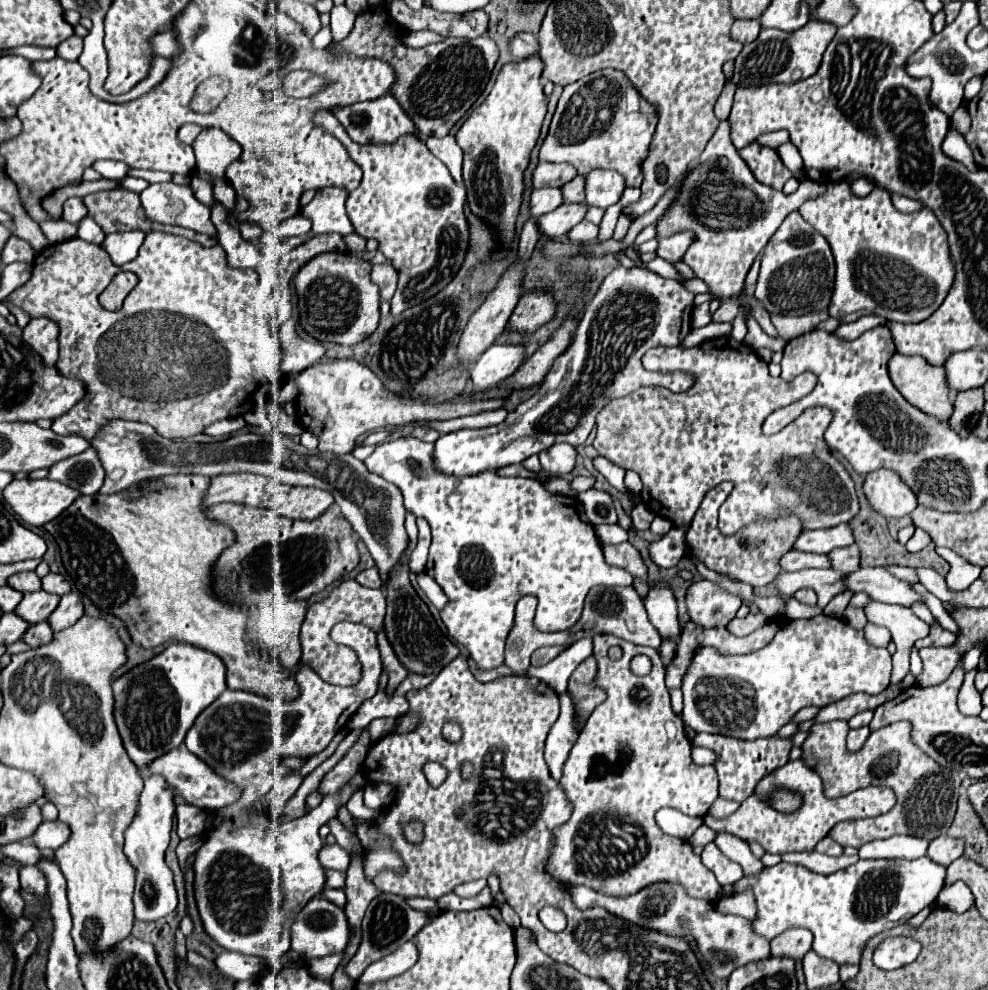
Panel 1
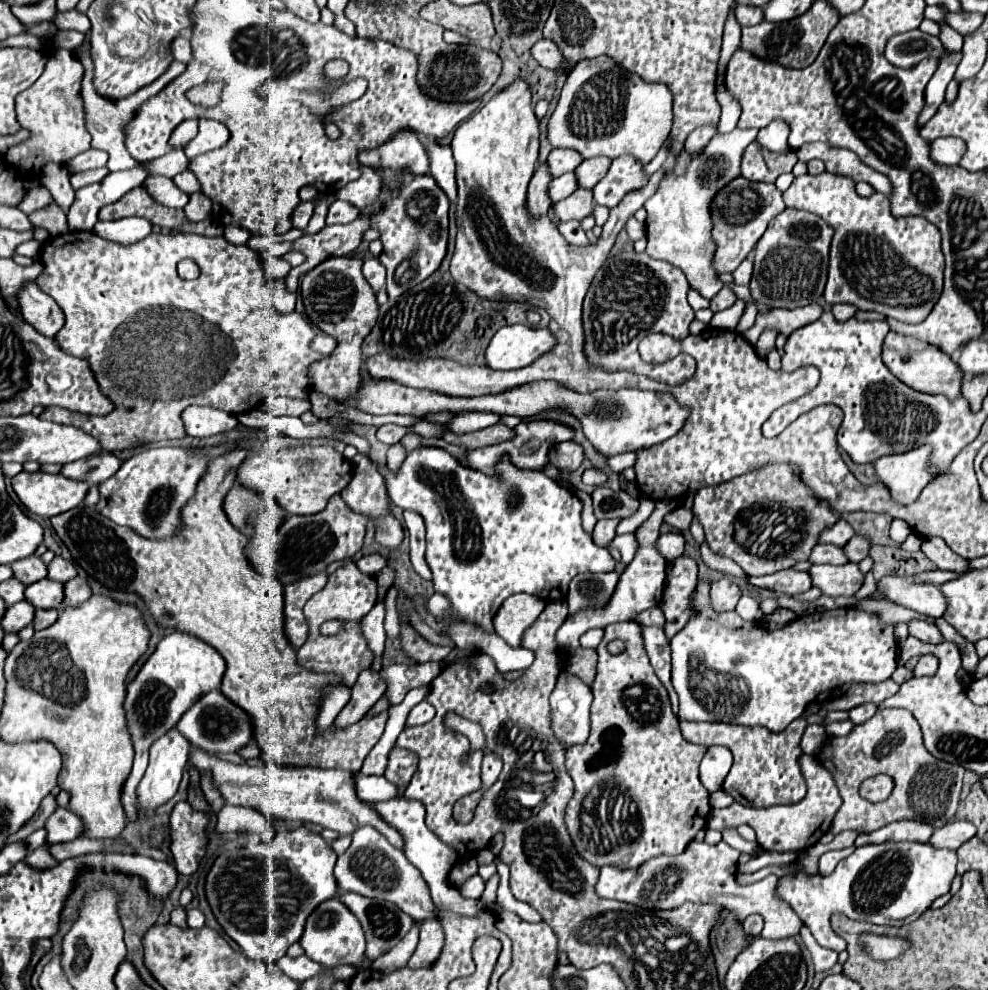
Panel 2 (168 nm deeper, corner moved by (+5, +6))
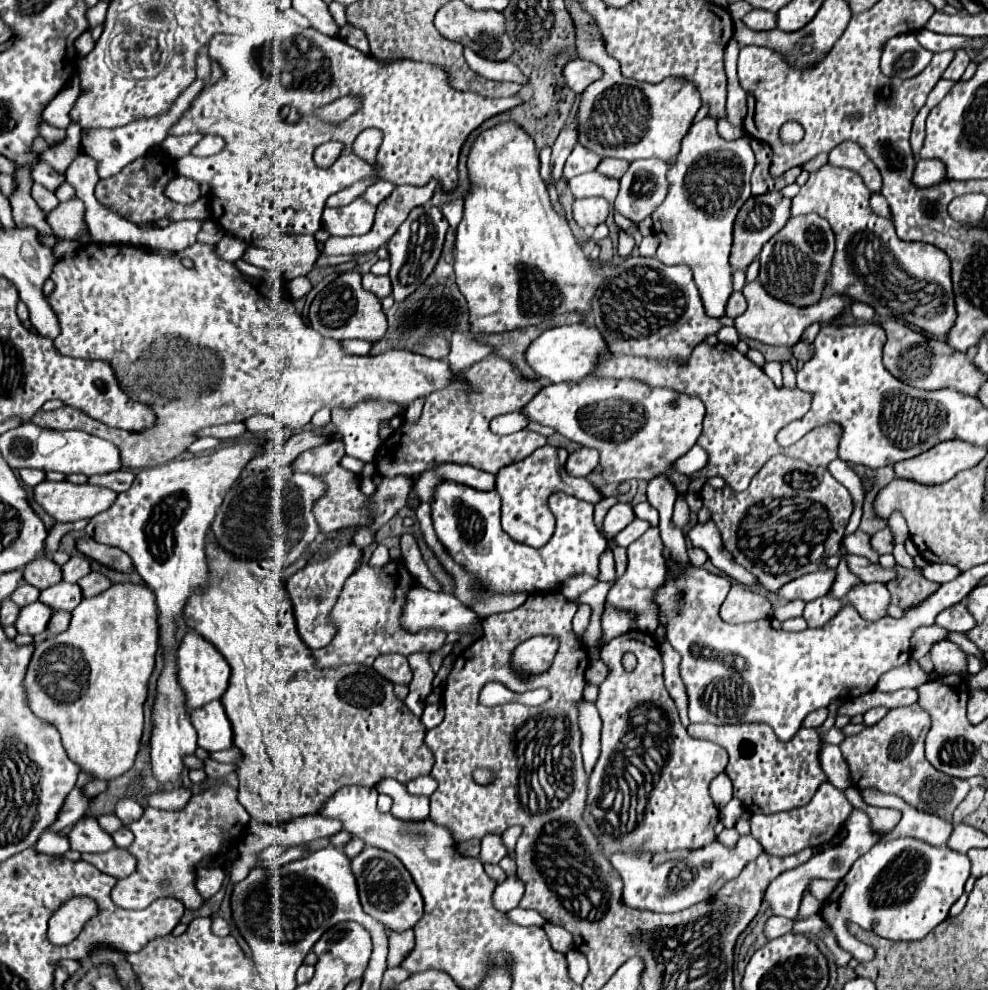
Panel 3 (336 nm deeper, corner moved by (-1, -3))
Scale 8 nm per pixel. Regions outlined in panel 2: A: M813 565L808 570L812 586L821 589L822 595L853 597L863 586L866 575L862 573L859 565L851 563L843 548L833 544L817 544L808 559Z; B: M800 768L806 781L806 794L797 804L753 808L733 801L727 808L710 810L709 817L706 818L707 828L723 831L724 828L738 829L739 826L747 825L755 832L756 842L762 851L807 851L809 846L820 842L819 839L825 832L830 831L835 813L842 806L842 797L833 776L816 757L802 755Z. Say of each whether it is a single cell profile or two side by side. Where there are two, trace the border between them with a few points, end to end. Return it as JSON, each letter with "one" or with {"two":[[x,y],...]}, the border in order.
{"A":{"two":[[849,562],[831,563],[813,565]]},"B":"one"}

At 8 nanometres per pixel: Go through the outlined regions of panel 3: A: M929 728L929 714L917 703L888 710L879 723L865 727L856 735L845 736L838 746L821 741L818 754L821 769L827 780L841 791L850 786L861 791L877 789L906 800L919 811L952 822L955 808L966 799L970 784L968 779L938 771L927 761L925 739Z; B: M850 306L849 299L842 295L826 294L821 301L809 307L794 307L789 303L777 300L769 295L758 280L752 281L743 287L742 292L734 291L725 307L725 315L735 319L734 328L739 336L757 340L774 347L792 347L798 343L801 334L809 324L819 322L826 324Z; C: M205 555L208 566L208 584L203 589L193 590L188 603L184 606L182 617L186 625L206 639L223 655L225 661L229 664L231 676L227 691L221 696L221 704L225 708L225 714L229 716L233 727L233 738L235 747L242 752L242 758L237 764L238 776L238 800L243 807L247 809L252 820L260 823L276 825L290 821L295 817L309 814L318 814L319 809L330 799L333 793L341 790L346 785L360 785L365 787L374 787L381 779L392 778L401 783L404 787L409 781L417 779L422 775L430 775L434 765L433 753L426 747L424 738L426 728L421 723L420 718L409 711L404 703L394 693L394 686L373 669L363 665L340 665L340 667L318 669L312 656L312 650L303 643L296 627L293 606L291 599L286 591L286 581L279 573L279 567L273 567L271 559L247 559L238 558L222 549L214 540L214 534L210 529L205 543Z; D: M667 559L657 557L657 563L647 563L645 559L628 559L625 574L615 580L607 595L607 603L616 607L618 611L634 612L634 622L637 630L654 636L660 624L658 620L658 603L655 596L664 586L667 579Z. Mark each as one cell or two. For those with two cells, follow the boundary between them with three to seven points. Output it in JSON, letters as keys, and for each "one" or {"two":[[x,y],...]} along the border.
{"A":{"two":[[838,746],[842,758],[848,766],[849,782],[852,785]]},"B":{"two":[[743,292],[747,304],[746,308],[734,318]]},"C":"one","D":"one"}

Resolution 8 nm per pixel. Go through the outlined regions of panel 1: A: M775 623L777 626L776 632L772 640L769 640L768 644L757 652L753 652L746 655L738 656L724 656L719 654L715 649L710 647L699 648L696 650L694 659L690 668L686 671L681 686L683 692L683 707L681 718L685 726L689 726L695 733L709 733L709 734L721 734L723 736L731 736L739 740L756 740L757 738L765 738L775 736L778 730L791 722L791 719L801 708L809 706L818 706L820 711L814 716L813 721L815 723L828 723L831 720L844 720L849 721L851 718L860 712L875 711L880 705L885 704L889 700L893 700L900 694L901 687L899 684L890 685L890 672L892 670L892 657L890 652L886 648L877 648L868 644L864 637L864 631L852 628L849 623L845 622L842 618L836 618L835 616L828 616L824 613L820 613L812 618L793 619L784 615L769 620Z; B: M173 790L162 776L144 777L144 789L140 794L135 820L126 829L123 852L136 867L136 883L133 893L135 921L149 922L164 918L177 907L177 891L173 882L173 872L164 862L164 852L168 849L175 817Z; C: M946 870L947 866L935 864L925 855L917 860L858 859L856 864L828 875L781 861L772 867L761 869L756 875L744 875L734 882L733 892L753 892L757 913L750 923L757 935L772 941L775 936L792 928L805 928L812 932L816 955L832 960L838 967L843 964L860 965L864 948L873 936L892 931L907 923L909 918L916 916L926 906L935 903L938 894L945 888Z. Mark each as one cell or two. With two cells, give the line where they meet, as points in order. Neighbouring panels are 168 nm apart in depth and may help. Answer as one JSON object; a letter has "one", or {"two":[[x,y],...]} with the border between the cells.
{"A":{"two":[[889,684],[878,693],[854,692],[819,708]]},"B":"one","C":"one"}

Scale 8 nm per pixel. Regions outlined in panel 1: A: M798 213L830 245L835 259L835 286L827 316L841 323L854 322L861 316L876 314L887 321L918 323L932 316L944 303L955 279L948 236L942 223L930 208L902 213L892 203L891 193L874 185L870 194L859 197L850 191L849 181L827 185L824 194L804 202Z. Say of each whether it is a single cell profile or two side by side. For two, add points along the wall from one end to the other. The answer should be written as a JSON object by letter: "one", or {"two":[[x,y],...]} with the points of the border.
{"A":"one"}

